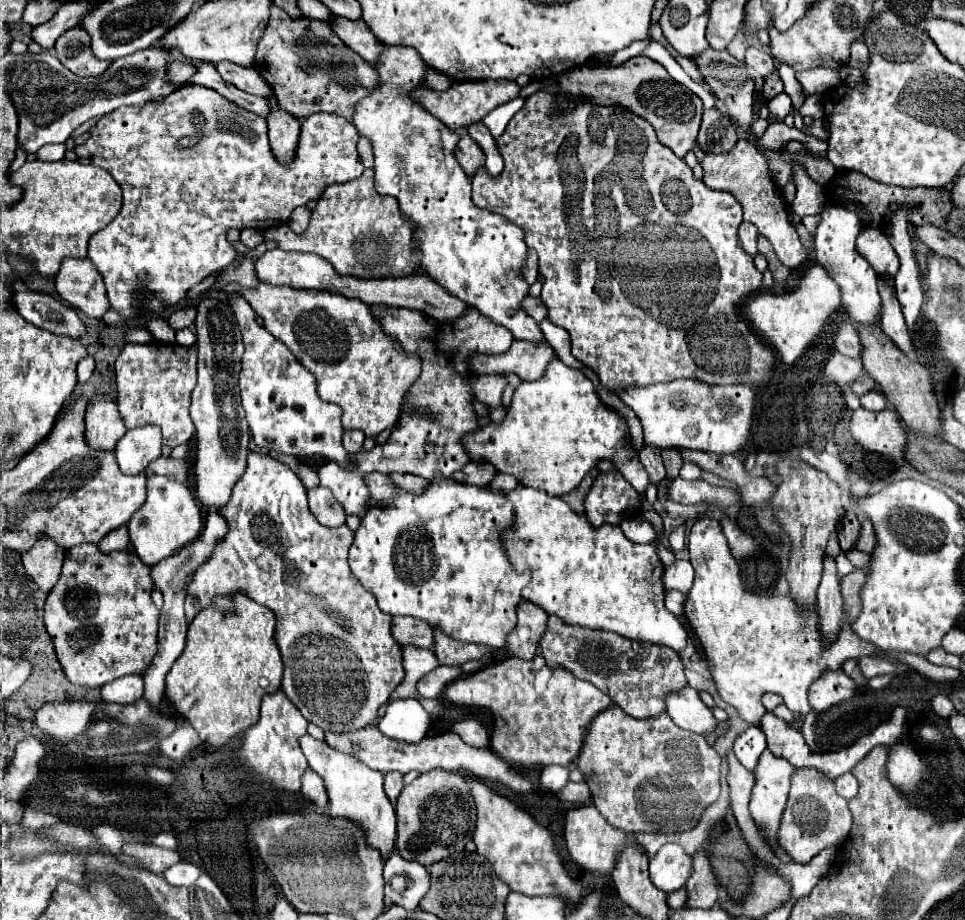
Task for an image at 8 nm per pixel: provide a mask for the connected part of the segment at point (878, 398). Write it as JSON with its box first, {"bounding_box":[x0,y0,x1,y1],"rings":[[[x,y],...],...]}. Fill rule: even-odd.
{"bounding_box":[859,391,887,411],"rings":[[[869,391],[869,393],[861,395],[859,401],[861,401],[861,407],[867,409],[867,411],[883,411],[887,407],[885,395],[877,393],[877,391]]]}

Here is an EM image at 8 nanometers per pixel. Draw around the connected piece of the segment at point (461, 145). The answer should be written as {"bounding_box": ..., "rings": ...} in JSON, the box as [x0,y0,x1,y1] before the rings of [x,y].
{"bounding_box":[455,131,485,175],"rings":[[[465,131],[461,133],[459,143],[455,147],[455,159],[465,169],[467,175],[473,175],[477,171],[477,167],[481,167],[485,163],[485,155],[483,155],[481,147]]]}

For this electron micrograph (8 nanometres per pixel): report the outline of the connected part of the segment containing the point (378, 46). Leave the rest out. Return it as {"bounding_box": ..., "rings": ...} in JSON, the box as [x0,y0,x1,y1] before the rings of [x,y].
{"bounding_box":[329,15,383,65],"rings":[[[333,15],[329,23],[331,23],[333,32],[341,37],[355,53],[359,53],[371,65],[377,63],[377,59],[383,51],[383,43],[379,43],[375,39],[375,35],[367,27],[367,23],[363,23],[363,19],[352,21]]]}

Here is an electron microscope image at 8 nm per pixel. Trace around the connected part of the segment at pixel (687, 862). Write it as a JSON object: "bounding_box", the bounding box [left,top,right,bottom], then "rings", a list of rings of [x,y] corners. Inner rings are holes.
{"bounding_box":[649,843,691,893],"rings":[[[667,843],[649,859],[649,873],[653,885],[665,893],[683,889],[691,875],[691,857],[679,845]]]}

